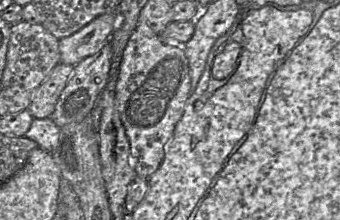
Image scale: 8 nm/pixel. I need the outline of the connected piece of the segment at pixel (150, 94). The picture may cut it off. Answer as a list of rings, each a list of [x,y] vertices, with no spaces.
[[[135,30],[124,49],[115,83],[115,101],[121,122],[130,143],[133,170],[141,178],[148,179],[160,166],[185,104],[192,93],[189,62],[184,47],[167,44],[159,36],[148,37]]]

